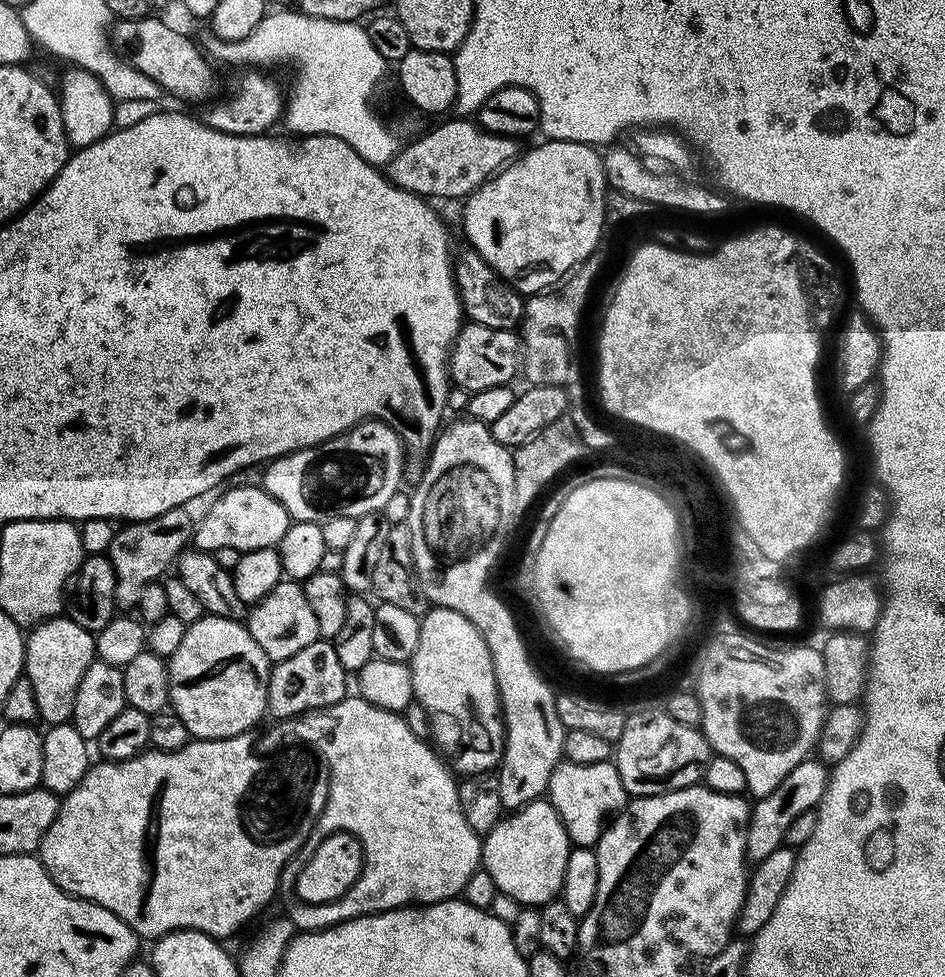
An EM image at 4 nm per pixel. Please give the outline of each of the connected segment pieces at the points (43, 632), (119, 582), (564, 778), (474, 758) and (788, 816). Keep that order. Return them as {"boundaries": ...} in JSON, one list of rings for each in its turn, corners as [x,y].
{"boundaries":[[[[71,615],[53,616],[52,619],[35,625],[27,633],[24,642],[23,675],[34,686],[34,699],[38,702],[38,717],[41,721],[45,720],[45,725],[66,724],[71,721],[74,714],[74,698],[78,694],[78,682],[82,682],[82,674],[86,674],[86,670],[95,659],[97,659],[95,635],[78,626],[78,622],[74,622]]],[[[184,506],[171,508],[166,514],[149,520],[134,520],[117,527],[114,542],[110,542],[106,555],[116,571],[116,602],[121,609],[135,609],[142,598],[142,590],[163,581],[169,575],[168,567],[171,564],[173,567],[179,561],[180,553],[189,547],[194,536],[194,516],[192,520],[188,511]]],[[[615,763],[556,765],[548,783],[547,799],[556,808],[560,821],[568,831],[568,839],[573,845],[592,848],[604,833],[606,821],[620,811],[626,803],[626,793]]],[[[437,606],[429,607],[427,614],[422,617],[420,622],[420,637],[418,638],[418,650],[412,656],[410,661],[412,670],[412,695],[415,703],[421,704],[427,710],[432,722],[432,731],[434,740],[440,743],[438,752],[441,757],[450,765],[453,773],[459,774],[464,778],[480,778],[497,767],[501,756],[504,754],[504,718],[500,709],[500,691],[496,685],[496,675],[494,674],[494,662],[490,658],[490,650],[482,638],[482,634],[463,616],[449,608],[440,608]]],[[[809,758],[799,763],[771,792],[770,795],[759,797],[751,807],[748,817],[748,833],[746,834],[746,850],[749,861],[759,862],[770,858],[774,850],[784,844],[784,835],[790,828],[790,822],[799,814],[813,811],[823,798],[828,788],[829,767],[816,758]]]]}

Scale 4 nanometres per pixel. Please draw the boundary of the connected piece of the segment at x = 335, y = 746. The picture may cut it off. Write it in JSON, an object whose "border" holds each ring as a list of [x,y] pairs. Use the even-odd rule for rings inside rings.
{"border":[[[345,698],[340,701],[338,704],[332,705],[331,708],[327,709],[326,716],[329,716],[328,725],[324,728],[324,737],[320,740],[320,752],[324,755],[324,760],[328,763],[329,772],[326,773],[326,779],[328,781],[328,800],[324,803],[324,808],[319,812],[319,816],[316,820],[315,825],[315,835],[320,838],[332,838],[337,834],[344,834],[340,832],[349,832],[352,836],[357,836],[360,839],[360,844],[364,847],[364,852],[362,851],[362,867],[360,870],[360,877],[354,882],[354,886],[350,886],[350,890],[348,892],[344,892],[337,900],[330,901],[329,904],[306,904],[303,902],[297,903],[295,906],[296,909],[293,912],[290,912],[290,919],[293,924],[296,925],[297,929],[303,930],[305,932],[317,932],[319,928],[332,928],[336,924],[341,924],[342,922],[346,922],[347,920],[353,920],[354,918],[358,918],[359,916],[370,916],[373,912],[387,912],[394,908],[402,908],[405,906],[427,906],[430,904],[439,904],[441,900],[451,900],[453,898],[459,897],[461,893],[463,893],[464,887],[466,886],[466,882],[470,882],[470,878],[473,874],[478,871],[482,864],[482,840],[481,837],[473,830],[470,826],[470,822],[466,822],[466,814],[462,814],[462,806],[460,805],[460,789],[458,787],[458,780],[455,775],[450,771],[449,765],[445,763],[443,759],[435,751],[432,752],[427,747],[429,746],[425,741],[422,741],[416,737],[414,734],[414,730],[410,730],[410,726],[404,721],[403,715],[397,714],[395,712],[387,712],[386,710],[382,710],[378,706],[374,706],[370,702],[366,702],[362,698],[355,698],[356,700],[352,700],[353,698]]]}

